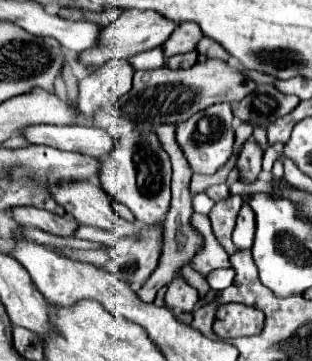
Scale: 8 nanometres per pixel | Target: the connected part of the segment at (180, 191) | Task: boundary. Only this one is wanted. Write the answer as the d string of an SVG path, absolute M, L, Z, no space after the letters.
M158 125L154 127L156 131L156 137L160 137L160 145L164 147L164 151L170 155L170 161L172 161L172 205L170 205L170 211L166 215L166 221L164 221L164 233L162 233L162 253L160 253L160 261L158 261L158 267L154 269L154 273L150 275L150 279L144 283L142 289L138 289L138 295L142 301L146 303L152 303L158 289L168 285L172 281L172 277L176 275L176 271L190 263L194 259L194 255L202 249L202 235L198 231L192 229L192 193L190 193L190 177L192 177L192 169L188 167L188 161L184 159L182 151L180 151L180 145L176 145L176 125Z

